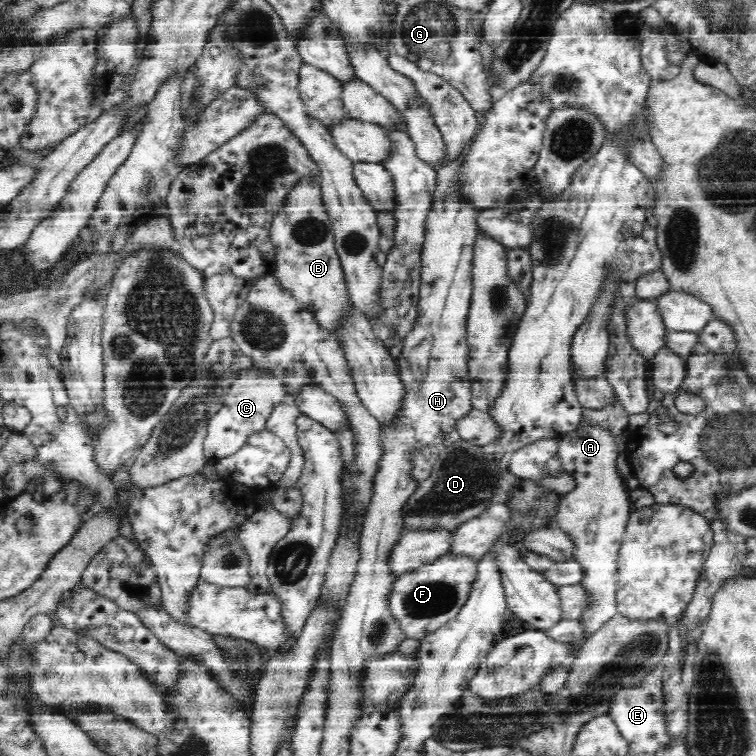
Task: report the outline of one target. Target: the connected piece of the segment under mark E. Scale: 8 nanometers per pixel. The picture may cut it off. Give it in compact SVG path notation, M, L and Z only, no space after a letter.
M659 665L645 676L643 684L636 690L620 691L616 694L609 715L615 720L619 731L629 742L631 752L636 754L658 754L677 743L677 736L668 730L666 698L664 695L664 675L666 668Z

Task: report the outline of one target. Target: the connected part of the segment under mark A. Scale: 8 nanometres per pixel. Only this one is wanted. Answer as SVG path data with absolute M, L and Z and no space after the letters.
M582 422L576 429L562 435L559 448L563 467L570 476L575 478L577 485L572 491L563 495L559 511L549 526L561 528L574 539L573 557L585 568L585 575L581 583L591 592L593 603L587 608L587 611L584 611L580 619L586 625L588 635L600 630L606 622L619 613L616 598L618 553L623 543L623 536L626 532L631 512L634 510L631 506L629 490L625 485L626 481L620 477L616 468L618 457L622 453L624 452L620 451L620 445L618 445L612 429L610 427L602 427L600 423Z

